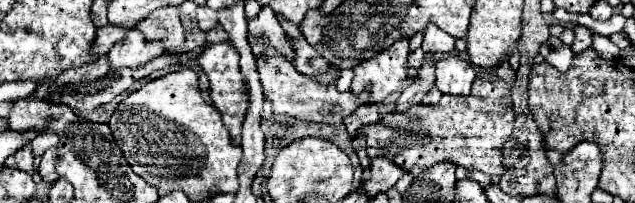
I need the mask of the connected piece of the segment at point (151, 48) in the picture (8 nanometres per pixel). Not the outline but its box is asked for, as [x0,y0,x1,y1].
[109,29,165,71]

